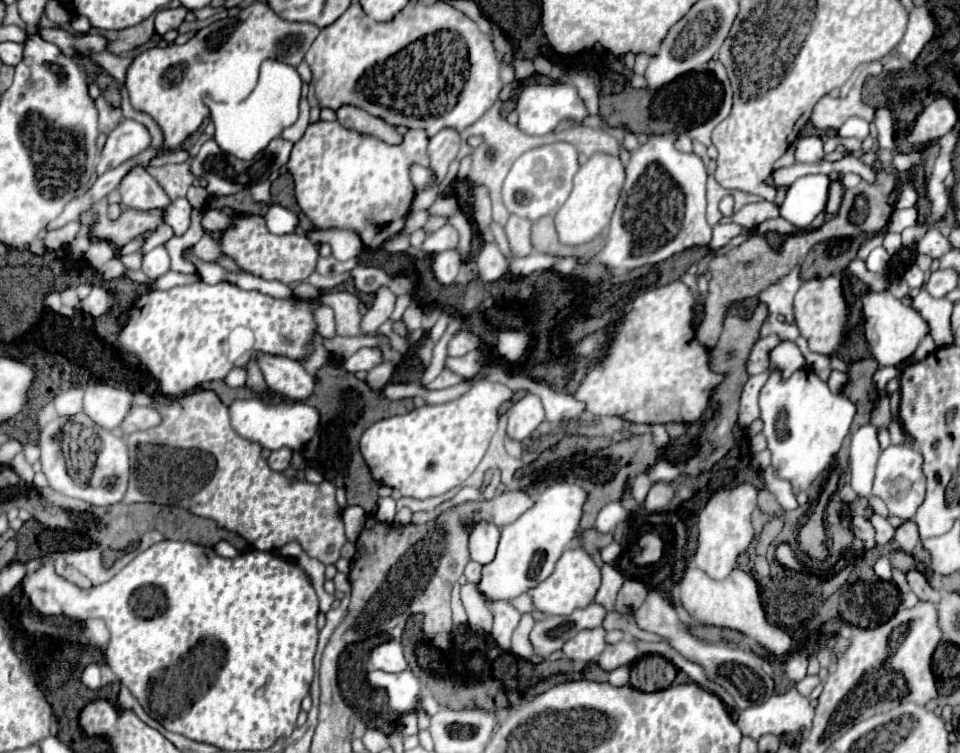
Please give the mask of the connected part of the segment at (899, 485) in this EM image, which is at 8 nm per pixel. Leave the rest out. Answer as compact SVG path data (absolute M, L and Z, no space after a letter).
M909 443L889 445L881 453L871 493L875 497L879 497L887 505L891 515L897 515L901 519L913 519L917 507L923 503L923 497L925 497L925 477L921 473L921 463L923 463L921 453L915 447L911 447Z

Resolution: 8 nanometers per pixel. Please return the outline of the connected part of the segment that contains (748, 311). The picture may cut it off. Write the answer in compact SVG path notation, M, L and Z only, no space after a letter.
M751 297L751 299L741 299L739 303L733 303L731 307L727 307L725 317L729 317L729 315L737 315L737 317L741 317L741 319L749 321L757 305L759 305L759 299L757 299L757 297Z

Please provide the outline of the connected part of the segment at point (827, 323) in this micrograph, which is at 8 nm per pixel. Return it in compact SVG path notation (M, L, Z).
M837 277L805 281L795 295L795 321L811 351L831 355L841 345L845 331L843 325L847 323L847 305L841 293L841 281Z

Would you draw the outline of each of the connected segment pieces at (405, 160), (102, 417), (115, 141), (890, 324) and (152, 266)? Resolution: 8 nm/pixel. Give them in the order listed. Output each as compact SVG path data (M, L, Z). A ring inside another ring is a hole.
M337 121L313 123L307 127L305 135L295 143L287 163L289 173L295 181L297 205L313 221L317 229L351 229L361 235L365 247L377 249L385 243L385 239L397 235L405 225L409 205L415 195L415 187L409 179L409 165L429 165L427 143L429 139L421 129L409 129L401 145L387 145L371 135L345 129Z
M91 383L85 389L83 411L103 429L121 425L133 405L133 395L127 389L111 387L105 383Z
M123 119L107 137L101 161L97 165L97 173L101 175L113 167L119 167L127 159L145 151L149 145L151 145L151 135L141 123L133 119Z
M867 291L861 295L861 307L863 307L863 319L865 319L863 333L869 343L871 355L877 359L881 367L885 365L899 367L905 359L909 359L915 353L915 349L919 347L919 341L929 333L929 327L921 319L921 315L913 307L905 307L891 293Z
M155 247L153 251L149 251L143 259L143 273L155 281L161 275L165 275L169 271L169 255L165 251L165 247Z

